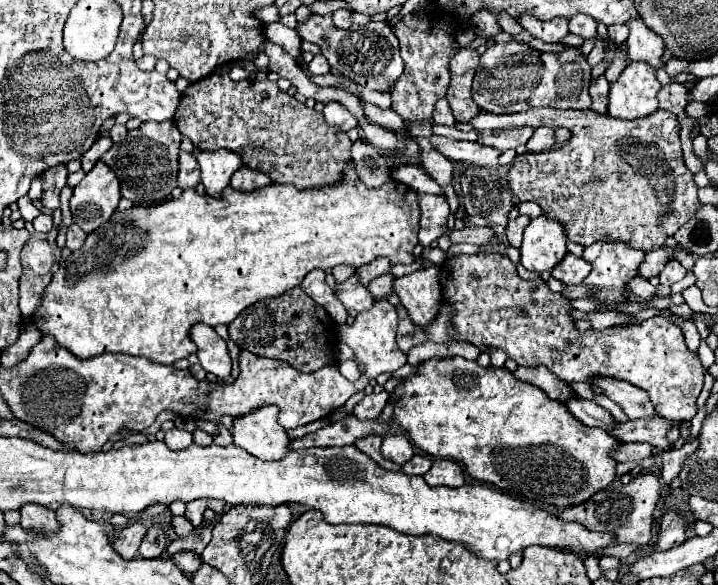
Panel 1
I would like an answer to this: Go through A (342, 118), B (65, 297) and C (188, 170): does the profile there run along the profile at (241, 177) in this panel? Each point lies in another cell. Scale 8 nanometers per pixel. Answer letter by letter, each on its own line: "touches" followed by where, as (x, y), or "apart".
A: apart
B: touches (248, 191)
C: apart

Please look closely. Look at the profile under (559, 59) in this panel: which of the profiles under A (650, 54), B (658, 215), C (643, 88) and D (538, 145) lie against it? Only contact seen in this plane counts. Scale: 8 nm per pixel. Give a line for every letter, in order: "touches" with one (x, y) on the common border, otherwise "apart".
A: apart
B: touches (533, 107)
C: apart
D: apart

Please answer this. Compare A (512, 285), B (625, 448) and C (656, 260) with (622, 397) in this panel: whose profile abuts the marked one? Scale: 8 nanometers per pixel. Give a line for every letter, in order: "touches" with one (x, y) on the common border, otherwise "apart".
A: touches (632, 385)
B: apart
C: apart

